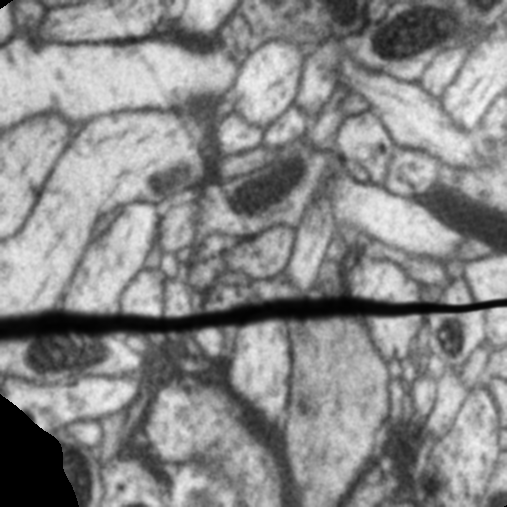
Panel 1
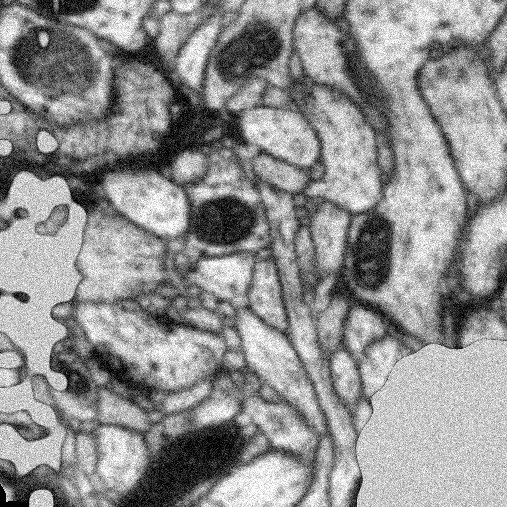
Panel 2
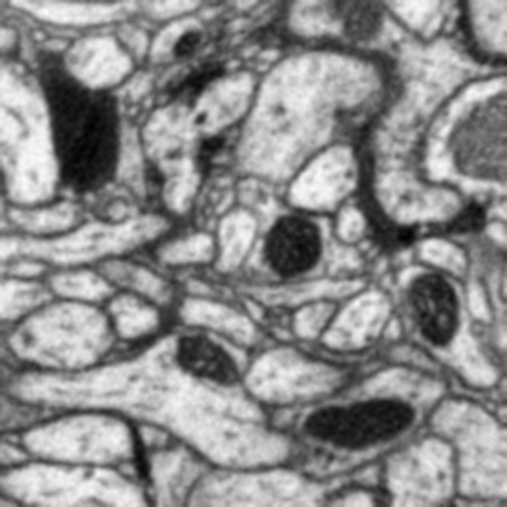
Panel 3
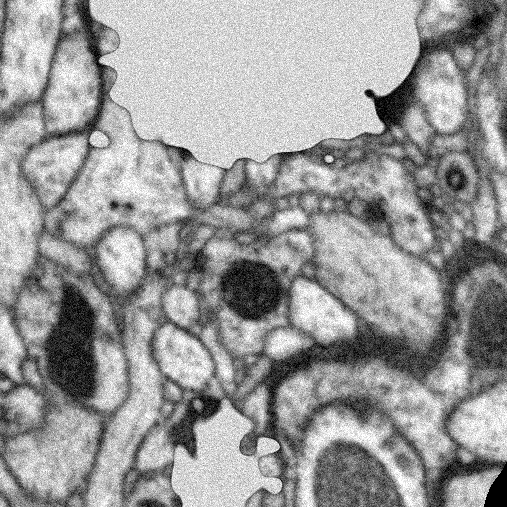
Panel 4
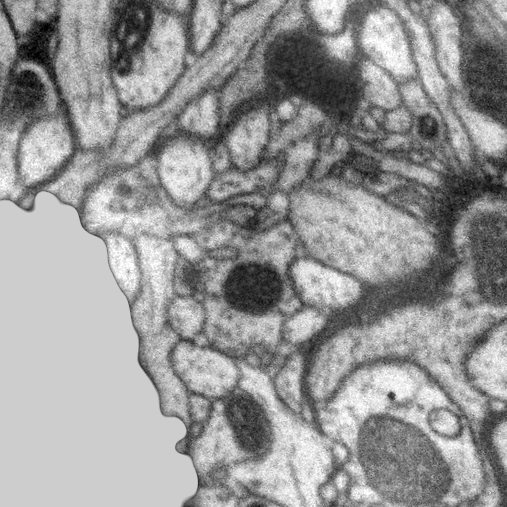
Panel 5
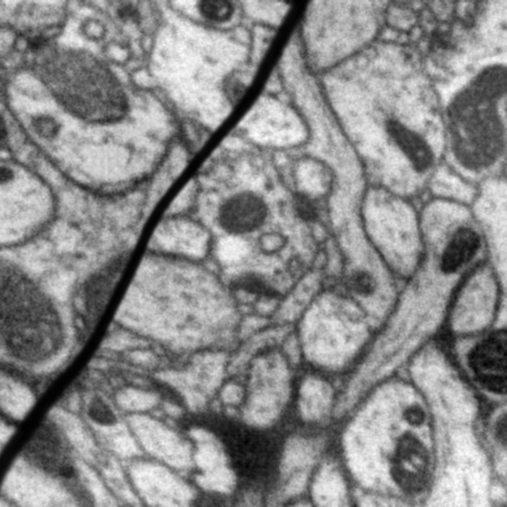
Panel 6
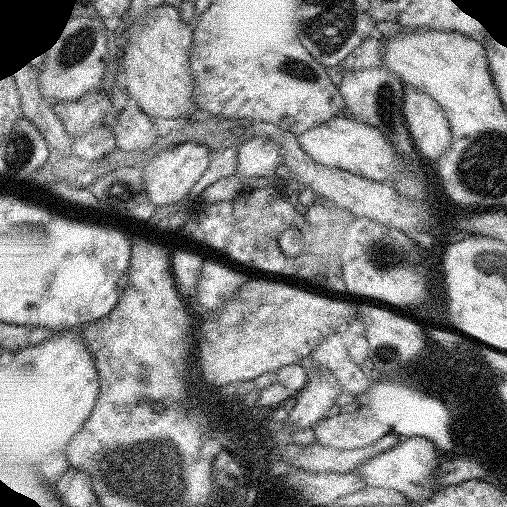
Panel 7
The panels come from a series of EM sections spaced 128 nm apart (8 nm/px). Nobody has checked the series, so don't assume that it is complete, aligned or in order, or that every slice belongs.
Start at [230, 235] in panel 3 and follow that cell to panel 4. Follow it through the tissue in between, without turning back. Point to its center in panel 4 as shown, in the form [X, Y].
[127, 178]

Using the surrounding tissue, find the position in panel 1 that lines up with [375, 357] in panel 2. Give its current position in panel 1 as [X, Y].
[272, 104]

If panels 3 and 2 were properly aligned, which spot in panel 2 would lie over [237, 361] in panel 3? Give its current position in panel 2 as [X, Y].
[360, 230]

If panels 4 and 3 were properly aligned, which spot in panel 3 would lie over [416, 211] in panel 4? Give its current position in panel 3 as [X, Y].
[205, 92]

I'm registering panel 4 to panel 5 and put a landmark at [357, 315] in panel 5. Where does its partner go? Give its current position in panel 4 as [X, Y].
[341, 335]

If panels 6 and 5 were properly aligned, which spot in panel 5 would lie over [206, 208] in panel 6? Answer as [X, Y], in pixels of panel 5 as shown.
[283, 298]

